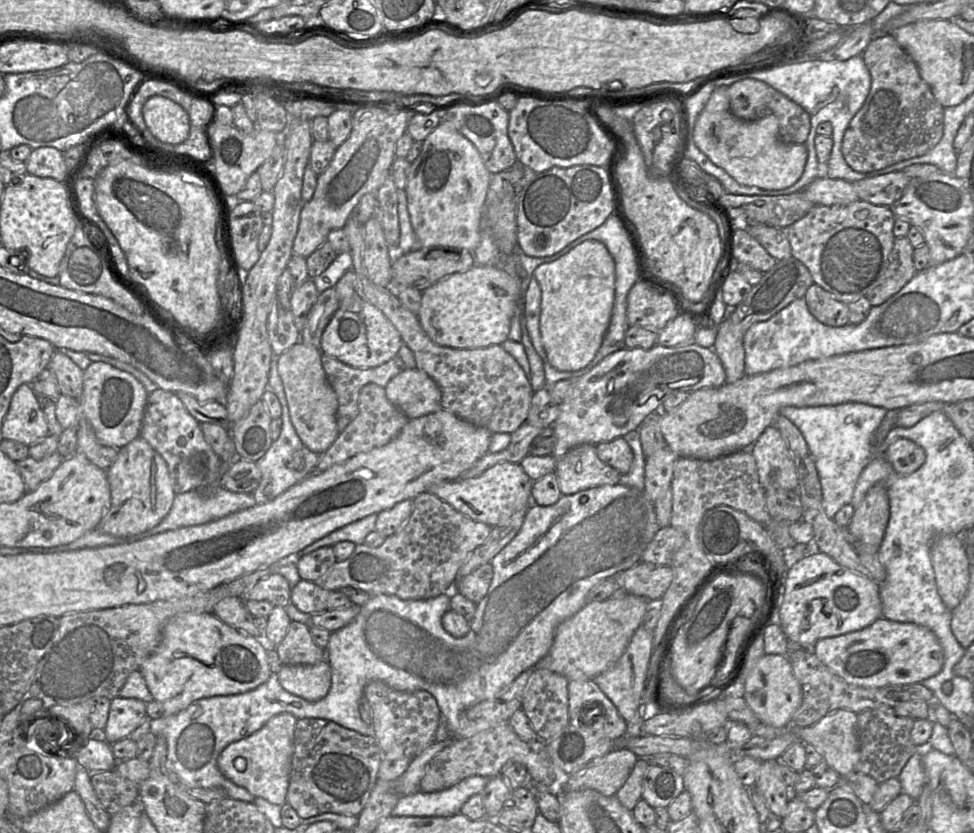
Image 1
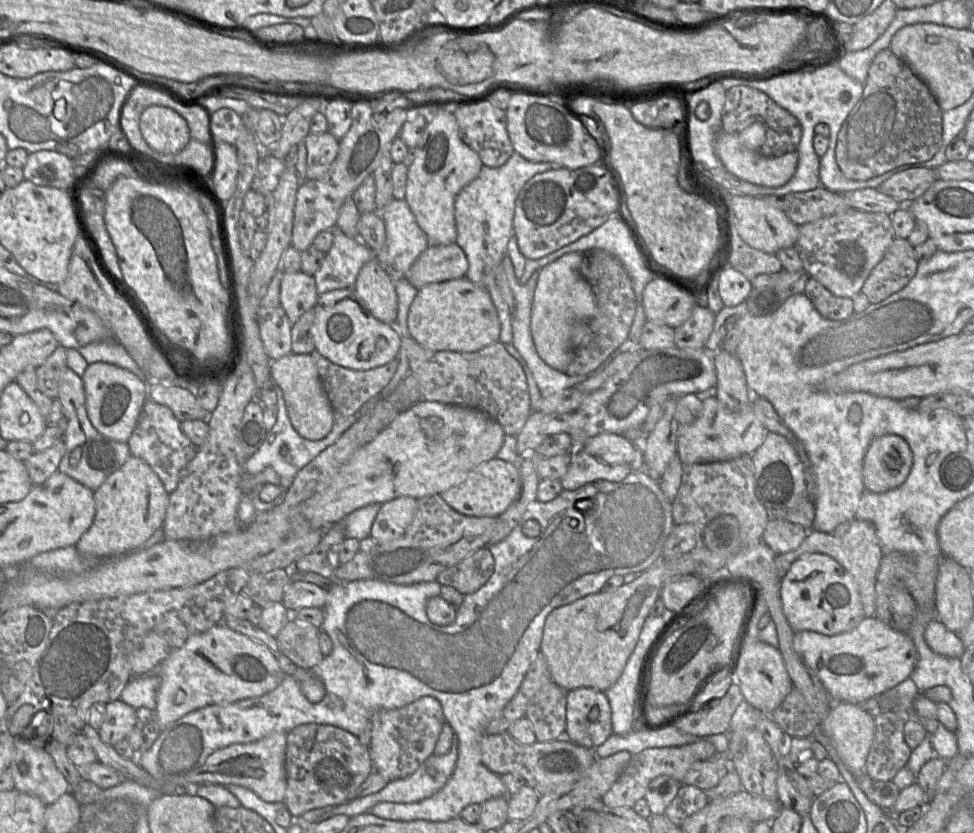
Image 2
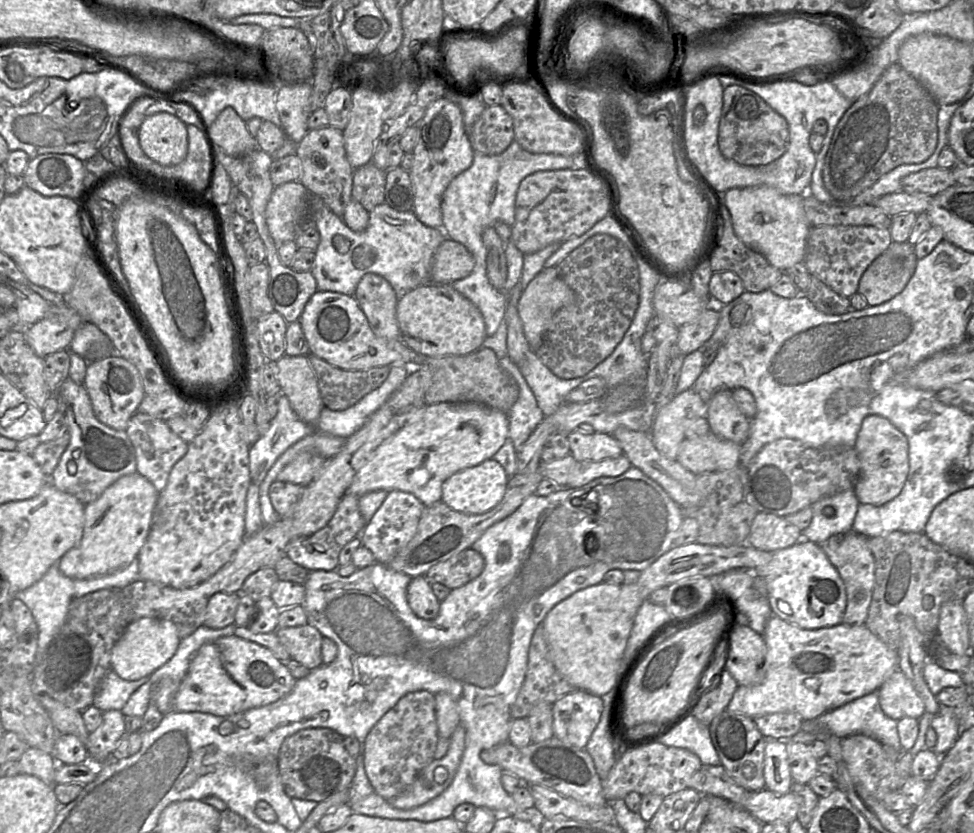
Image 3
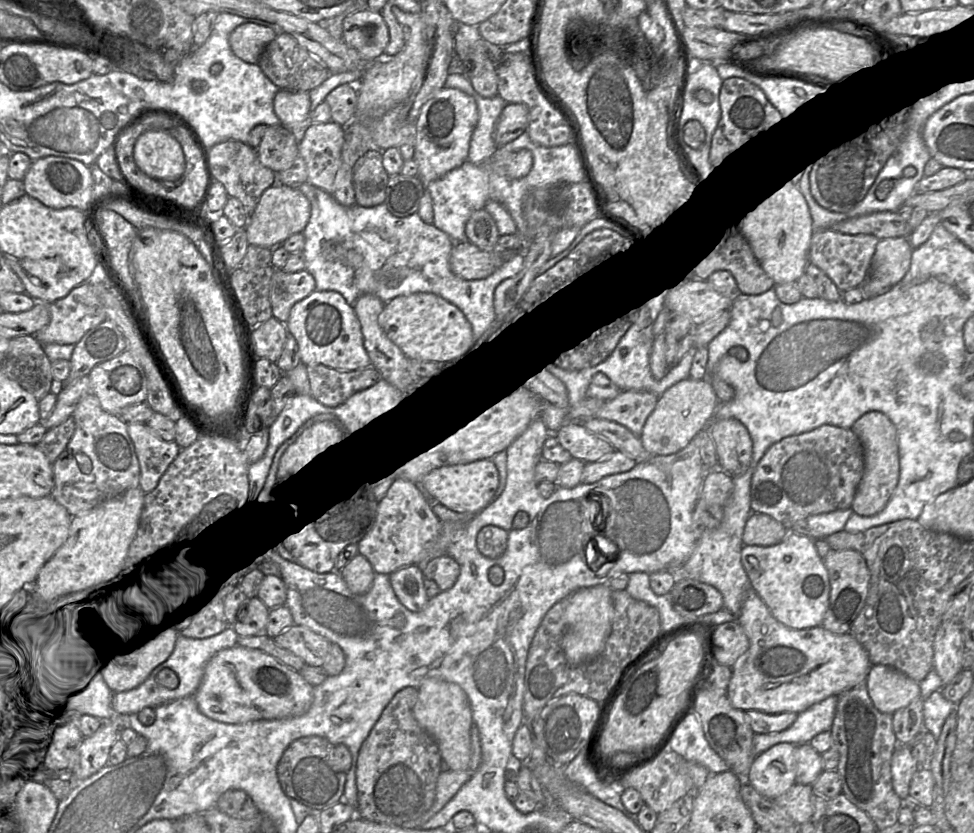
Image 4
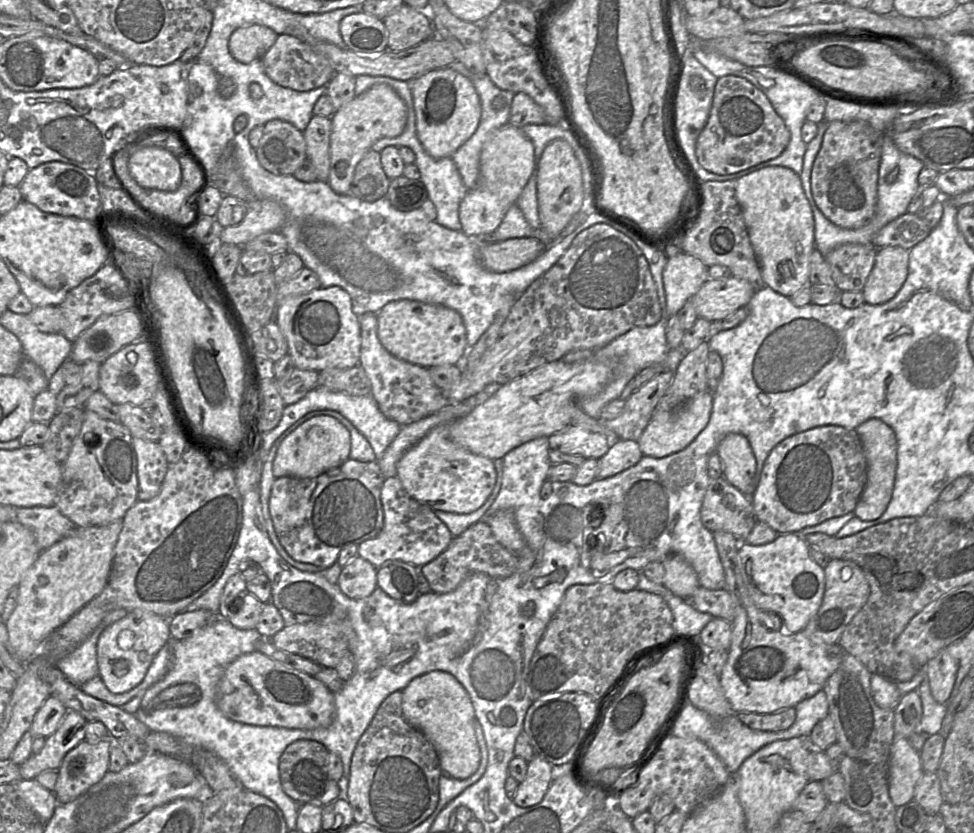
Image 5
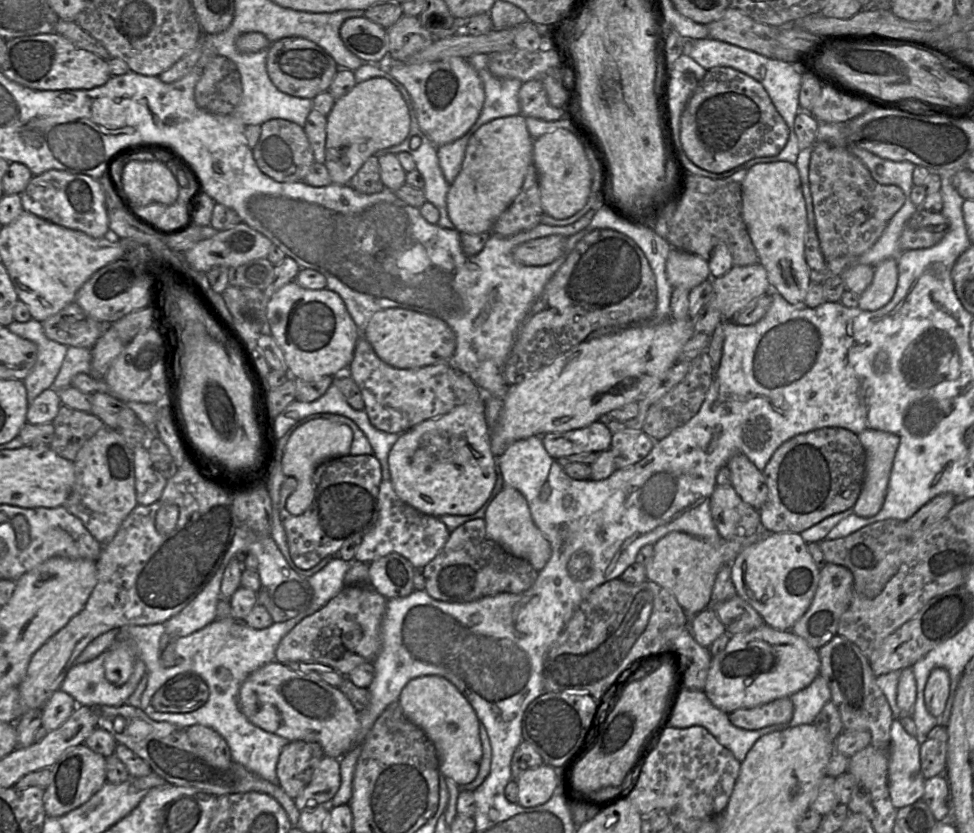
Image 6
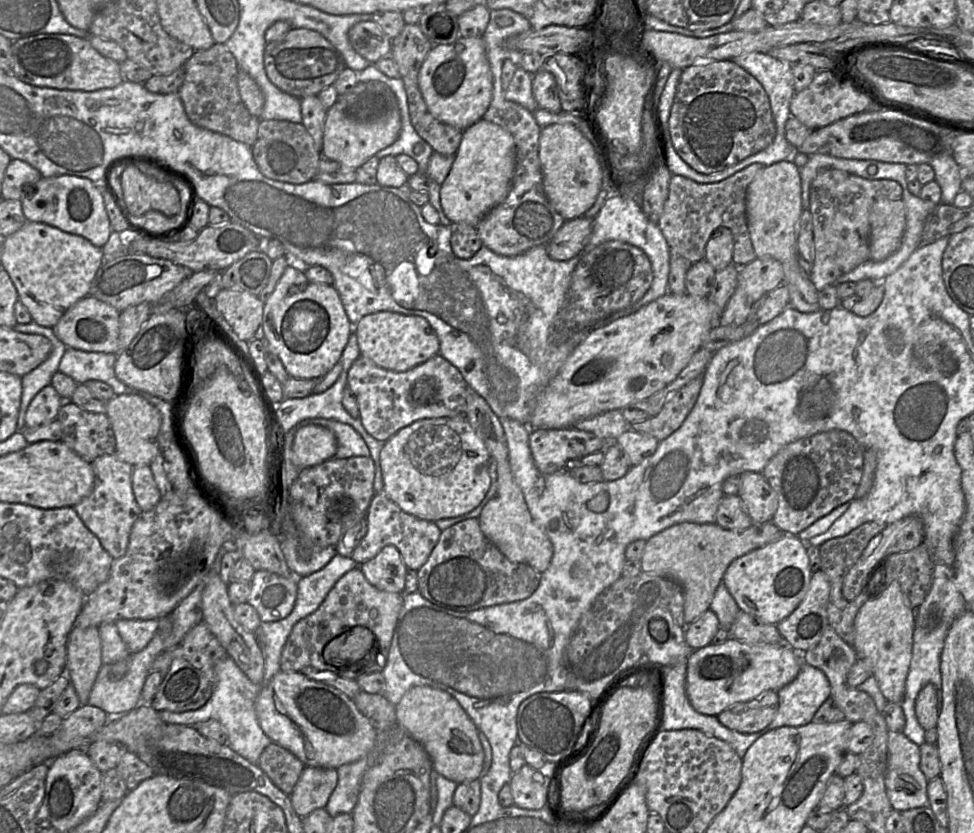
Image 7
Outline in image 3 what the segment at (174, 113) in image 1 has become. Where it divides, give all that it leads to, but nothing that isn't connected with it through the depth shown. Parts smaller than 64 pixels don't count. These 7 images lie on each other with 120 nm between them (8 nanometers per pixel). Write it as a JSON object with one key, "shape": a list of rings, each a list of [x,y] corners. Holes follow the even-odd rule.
{"shape":[[[161,110],[150,111],[138,130],[144,154],[161,166],[175,166],[187,156],[187,125],[177,116]]]}

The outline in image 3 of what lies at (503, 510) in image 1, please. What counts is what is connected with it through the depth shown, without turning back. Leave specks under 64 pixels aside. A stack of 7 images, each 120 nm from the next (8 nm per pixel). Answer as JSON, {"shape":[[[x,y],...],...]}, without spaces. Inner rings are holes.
{"shape":[[[491,458],[450,476],[442,485],[441,501],[450,508],[465,514],[482,514],[500,503],[509,479],[501,464]]]}

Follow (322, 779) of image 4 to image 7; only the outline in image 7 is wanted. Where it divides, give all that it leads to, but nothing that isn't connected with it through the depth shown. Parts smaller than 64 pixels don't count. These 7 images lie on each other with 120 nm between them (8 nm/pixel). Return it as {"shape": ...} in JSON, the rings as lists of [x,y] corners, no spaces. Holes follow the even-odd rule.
{"shape":[[[272,742],[260,755],[258,767],[290,796],[306,766],[291,752]]]}

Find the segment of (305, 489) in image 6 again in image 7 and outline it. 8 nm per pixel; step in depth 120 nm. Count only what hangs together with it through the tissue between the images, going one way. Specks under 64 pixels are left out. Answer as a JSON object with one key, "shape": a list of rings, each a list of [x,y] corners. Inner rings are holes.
{"shape":[[[320,425],[300,428],[292,445],[292,463],[303,470],[334,457],[337,440],[334,433]]]}

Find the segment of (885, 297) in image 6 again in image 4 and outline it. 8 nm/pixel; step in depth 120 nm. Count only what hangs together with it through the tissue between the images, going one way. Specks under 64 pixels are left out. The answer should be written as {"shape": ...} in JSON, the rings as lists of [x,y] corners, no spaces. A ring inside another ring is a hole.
{"shape":[[[906,237],[880,240],[872,258],[868,279],[891,289],[910,269],[913,248]]]}

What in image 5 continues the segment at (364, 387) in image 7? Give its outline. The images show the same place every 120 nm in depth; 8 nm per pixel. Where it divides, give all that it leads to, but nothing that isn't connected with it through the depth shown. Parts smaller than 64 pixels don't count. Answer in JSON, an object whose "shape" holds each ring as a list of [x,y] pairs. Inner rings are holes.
{"shape":[[[377,314],[359,316],[361,327],[361,366],[371,382],[371,395],[381,412],[401,426],[417,422],[448,405],[445,393],[432,380],[429,369],[401,360],[390,354],[378,338]]]}

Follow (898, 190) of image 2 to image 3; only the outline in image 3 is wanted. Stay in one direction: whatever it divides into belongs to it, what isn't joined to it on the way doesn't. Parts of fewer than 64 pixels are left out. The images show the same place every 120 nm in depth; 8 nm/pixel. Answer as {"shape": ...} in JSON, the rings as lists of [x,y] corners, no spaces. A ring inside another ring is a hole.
{"shape":[[[936,167],[905,176],[901,181],[901,191],[935,196],[954,184],[952,170]]]}

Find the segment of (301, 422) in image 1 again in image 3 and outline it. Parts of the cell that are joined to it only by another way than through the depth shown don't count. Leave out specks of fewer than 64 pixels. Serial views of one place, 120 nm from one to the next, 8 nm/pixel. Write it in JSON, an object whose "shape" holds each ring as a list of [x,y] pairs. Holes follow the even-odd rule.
{"shape":[[[284,355],[276,362],[276,378],[296,415],[315,425],[324,407],[308,355]]]}

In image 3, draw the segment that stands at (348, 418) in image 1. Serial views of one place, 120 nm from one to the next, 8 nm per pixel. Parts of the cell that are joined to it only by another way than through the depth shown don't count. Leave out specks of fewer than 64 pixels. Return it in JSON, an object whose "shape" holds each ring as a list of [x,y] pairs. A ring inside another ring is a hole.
{"shape":[[[308,354],[308,360],[316,375],[324,407],[334,411],[355,405],[381,386],[391,368],[377,366],[369,370],[343,370],[312,354]]]}

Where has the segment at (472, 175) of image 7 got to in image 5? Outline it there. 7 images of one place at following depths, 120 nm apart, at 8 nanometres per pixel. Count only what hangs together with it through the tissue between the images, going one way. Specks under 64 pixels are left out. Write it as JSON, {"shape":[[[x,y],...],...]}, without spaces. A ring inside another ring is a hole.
{"shape":[[[510,123],[491,133],[480,157],[480,172],[477,185],[468,190],[459,208],[462,232],[476,237],[495,232],[507,211],[516,202],[535,171],[535,149],[529,138]]]}

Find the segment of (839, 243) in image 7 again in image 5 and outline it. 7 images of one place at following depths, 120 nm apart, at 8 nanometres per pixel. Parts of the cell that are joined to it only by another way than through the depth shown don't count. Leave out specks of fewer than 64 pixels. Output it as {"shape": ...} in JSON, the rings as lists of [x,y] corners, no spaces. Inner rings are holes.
{"shape":[[[832,121],[813,163],[811,191],[816,206],[835,225],[857,229],[874,215],[884,134],[865,121]]]}

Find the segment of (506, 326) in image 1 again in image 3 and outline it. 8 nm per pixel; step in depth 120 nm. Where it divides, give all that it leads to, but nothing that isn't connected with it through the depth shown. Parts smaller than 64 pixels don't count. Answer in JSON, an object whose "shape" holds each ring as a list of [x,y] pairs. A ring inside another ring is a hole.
{"shape":[[[428,283],[399,296],[400,340],[413,351],[428,357],[460,356],[482,347],[487,337],[484,318],[478,307],[451,284]]]}

